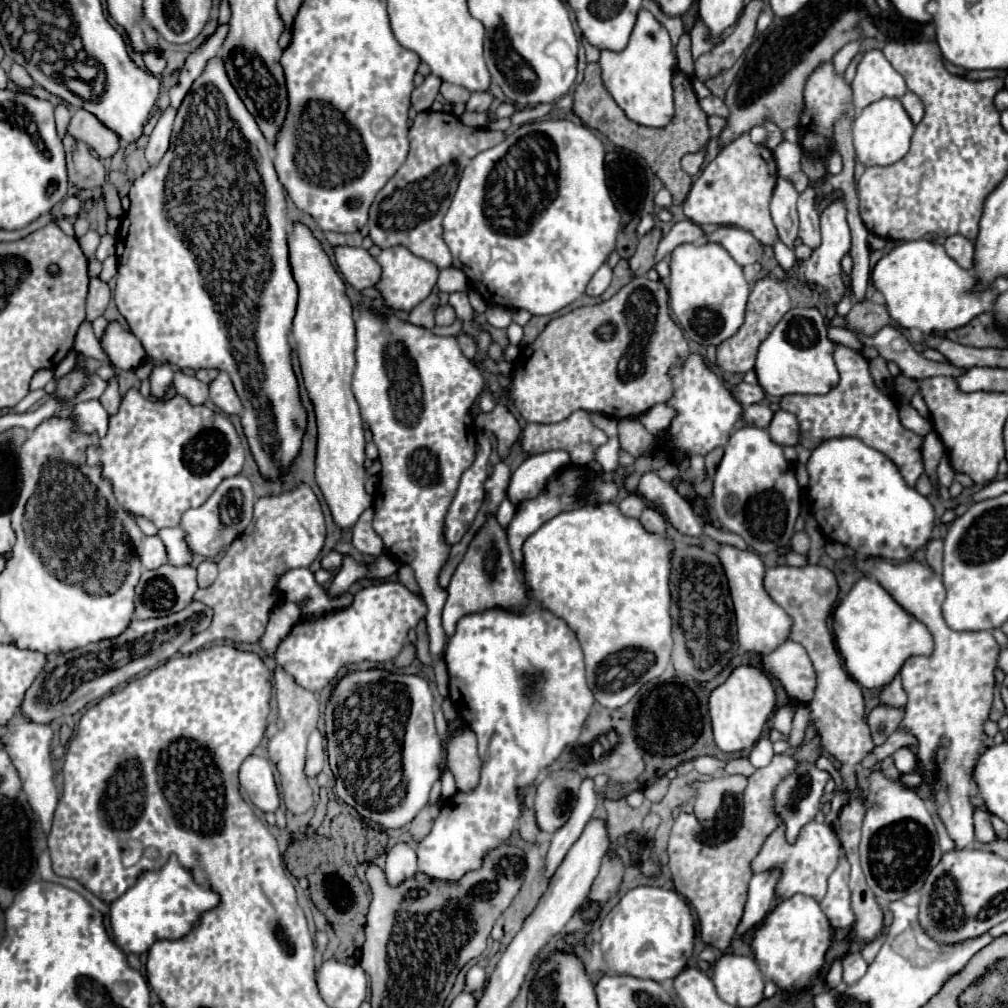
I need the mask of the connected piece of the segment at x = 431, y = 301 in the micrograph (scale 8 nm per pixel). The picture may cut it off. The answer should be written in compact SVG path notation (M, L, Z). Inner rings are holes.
M430 293L424 301L420 301L420 303L410 311L408 321L414 323L414 325L422 325L422 327L432 329L432 327L434 327L436 307L438 307L438 293Z

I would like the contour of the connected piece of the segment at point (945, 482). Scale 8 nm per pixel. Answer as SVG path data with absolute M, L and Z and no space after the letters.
M944 455L940 460L936 474L938 475L938 483L949 488L954 481L955 471L952 469L947 455Z

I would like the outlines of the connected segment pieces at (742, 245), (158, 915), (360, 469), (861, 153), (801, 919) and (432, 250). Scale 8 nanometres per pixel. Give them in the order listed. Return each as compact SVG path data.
M732 225L718 227L706 239L720 243L730 253L730 257L742 267L760 261L764 255L764 245L750 231L738 229Z
M170 857L170 861L160 871L144 873L132 889L110 903L110 927L114 943L124 953L140 955L148 951L158 939L184 937L198 923L200 913L216 907L216 903L218 895L196 885L192 875L178 865L176 857Z
M294 223L290 239L290 267L298 285L298 307L292 321L292 335L298 347L298 361L308 397L314 405L318 443L316 443L316 481L340 529L356 525L364 509L372 507L372 495L364 491L364 423L358 403L350 391L354 375L354 309L346 297L346 285L332 265L328 253L304 223Z
M884 97L880 101L874 101L866 109L862 109L860 115L854 119L852 135L854 135L856 157L866 167L892 165L892 163L900 161L908 153L908 149L910 149L908 145L910 145L912 133L914 133L914 123L910 121L910 115L902 107L900 99Z
M794 895L792 899L780 901L778 907L764 919L762 927L758 927L754 931L754 939L752 939L752 949L756 953L756 963L762 971L762 975L768 981L776 981L776 985L784 991L798 991L798 989L812 989L820 979L820 969L824 965L824 955L830 947L830 937L832 937L832 927L826 919L826 915L822 913L820 905L806 895Z
M418 113L410 127L410 153L406 163L376 195L370 207L368 227L374 245L380 249L404 245L412 253L436 263L440 269L450 267L452 255L448 245L442 241L442 217L456 193L460 173L478 153L498 145L504 137L504 131L468 127L454 113Z

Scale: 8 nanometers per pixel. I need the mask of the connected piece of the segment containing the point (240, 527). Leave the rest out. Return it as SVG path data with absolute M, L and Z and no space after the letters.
M244 475L224 479L204 505L200 505L196 509L188 509L184 513L180 527L188 535L186 537L188 547L194 553L204 555L208 559L216 557L220 551L224 551L234 539L238 539L244 533L246 525L250 525L252 507L254 507L254 489L252 489L250 479L246 479Z

